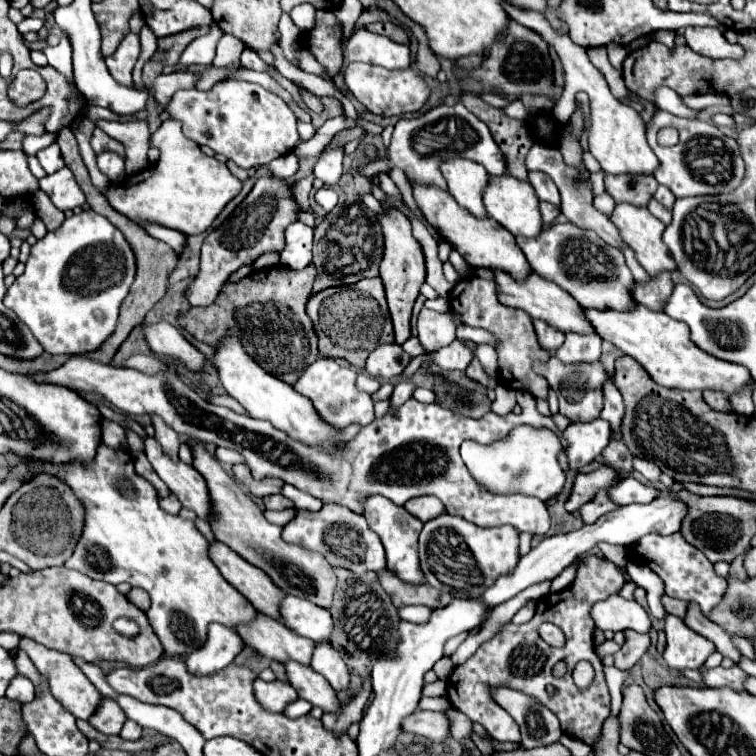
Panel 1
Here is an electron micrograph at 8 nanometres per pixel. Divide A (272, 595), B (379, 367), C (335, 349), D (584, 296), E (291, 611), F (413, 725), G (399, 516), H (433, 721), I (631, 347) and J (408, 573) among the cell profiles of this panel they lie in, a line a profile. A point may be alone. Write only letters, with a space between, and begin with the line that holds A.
A
B
C
D
E
F H
G J
I

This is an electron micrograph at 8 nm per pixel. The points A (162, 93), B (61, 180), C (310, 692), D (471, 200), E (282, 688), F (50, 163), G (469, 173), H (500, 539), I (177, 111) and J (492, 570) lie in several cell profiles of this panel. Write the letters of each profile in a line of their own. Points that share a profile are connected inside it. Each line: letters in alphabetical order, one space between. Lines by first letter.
A
B
C
D G
E
F
H J
I

